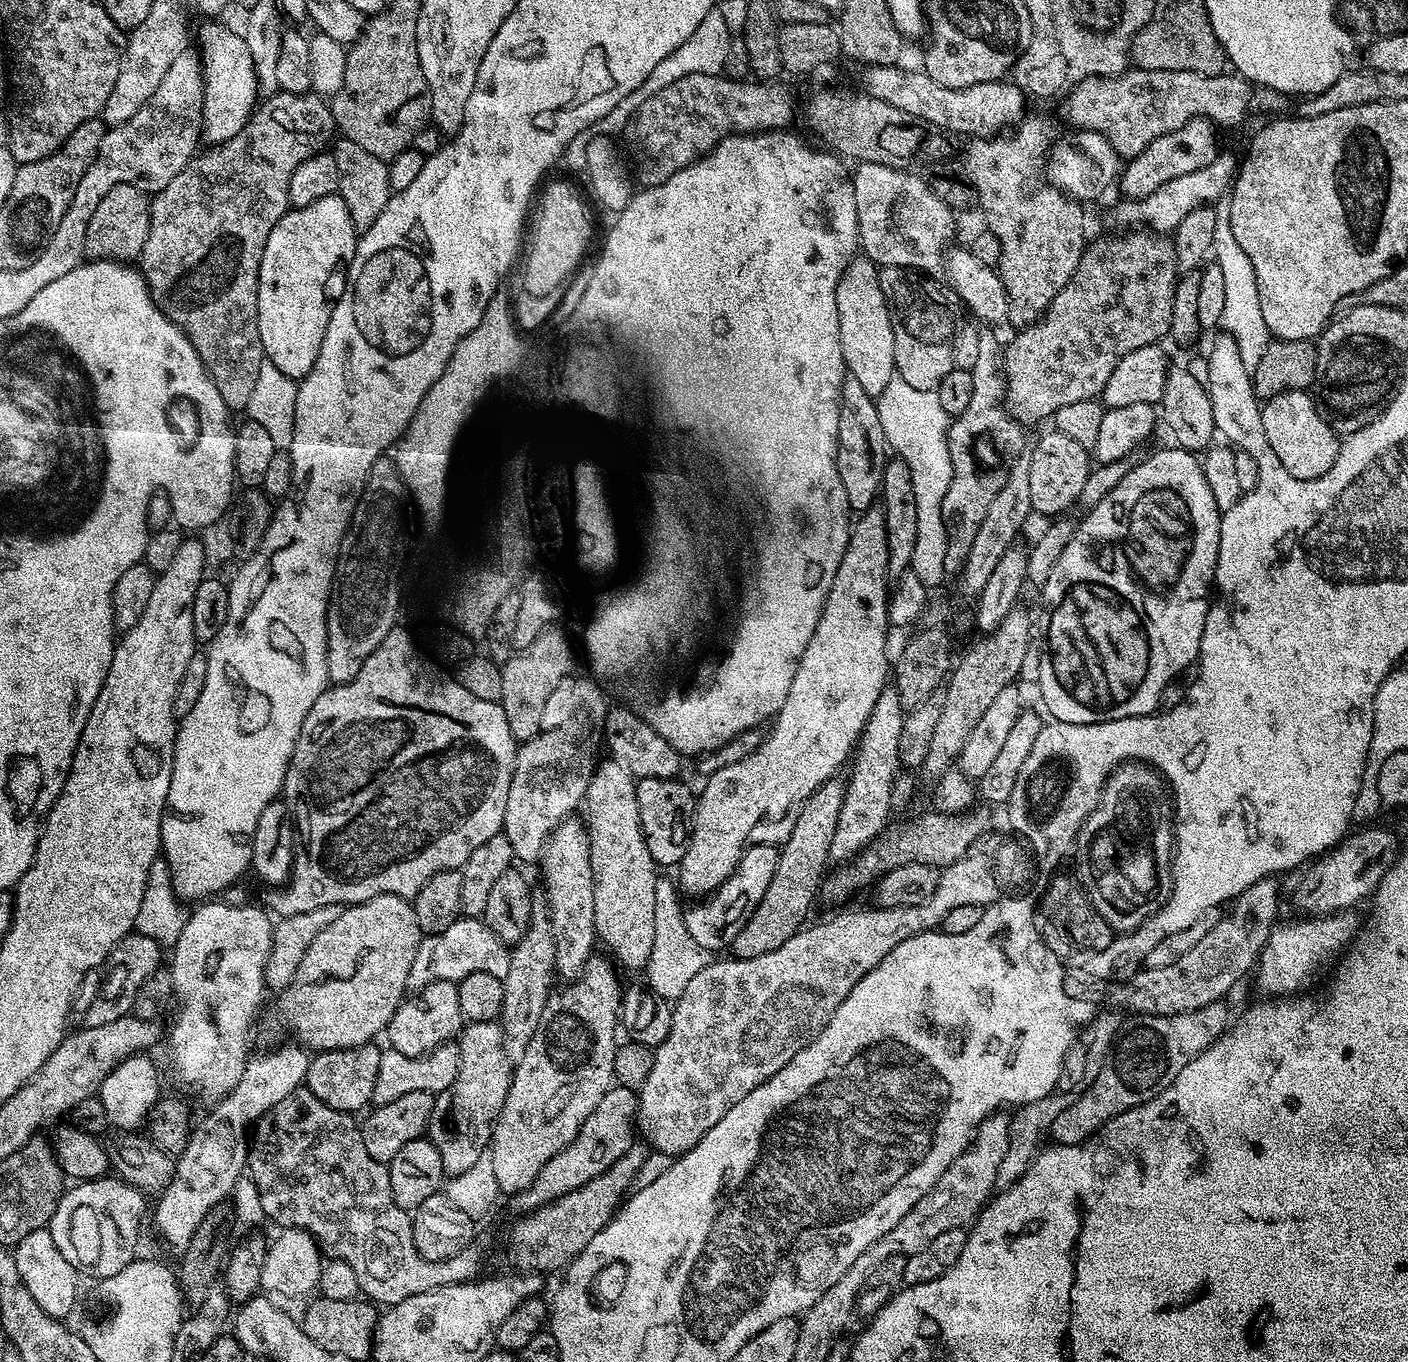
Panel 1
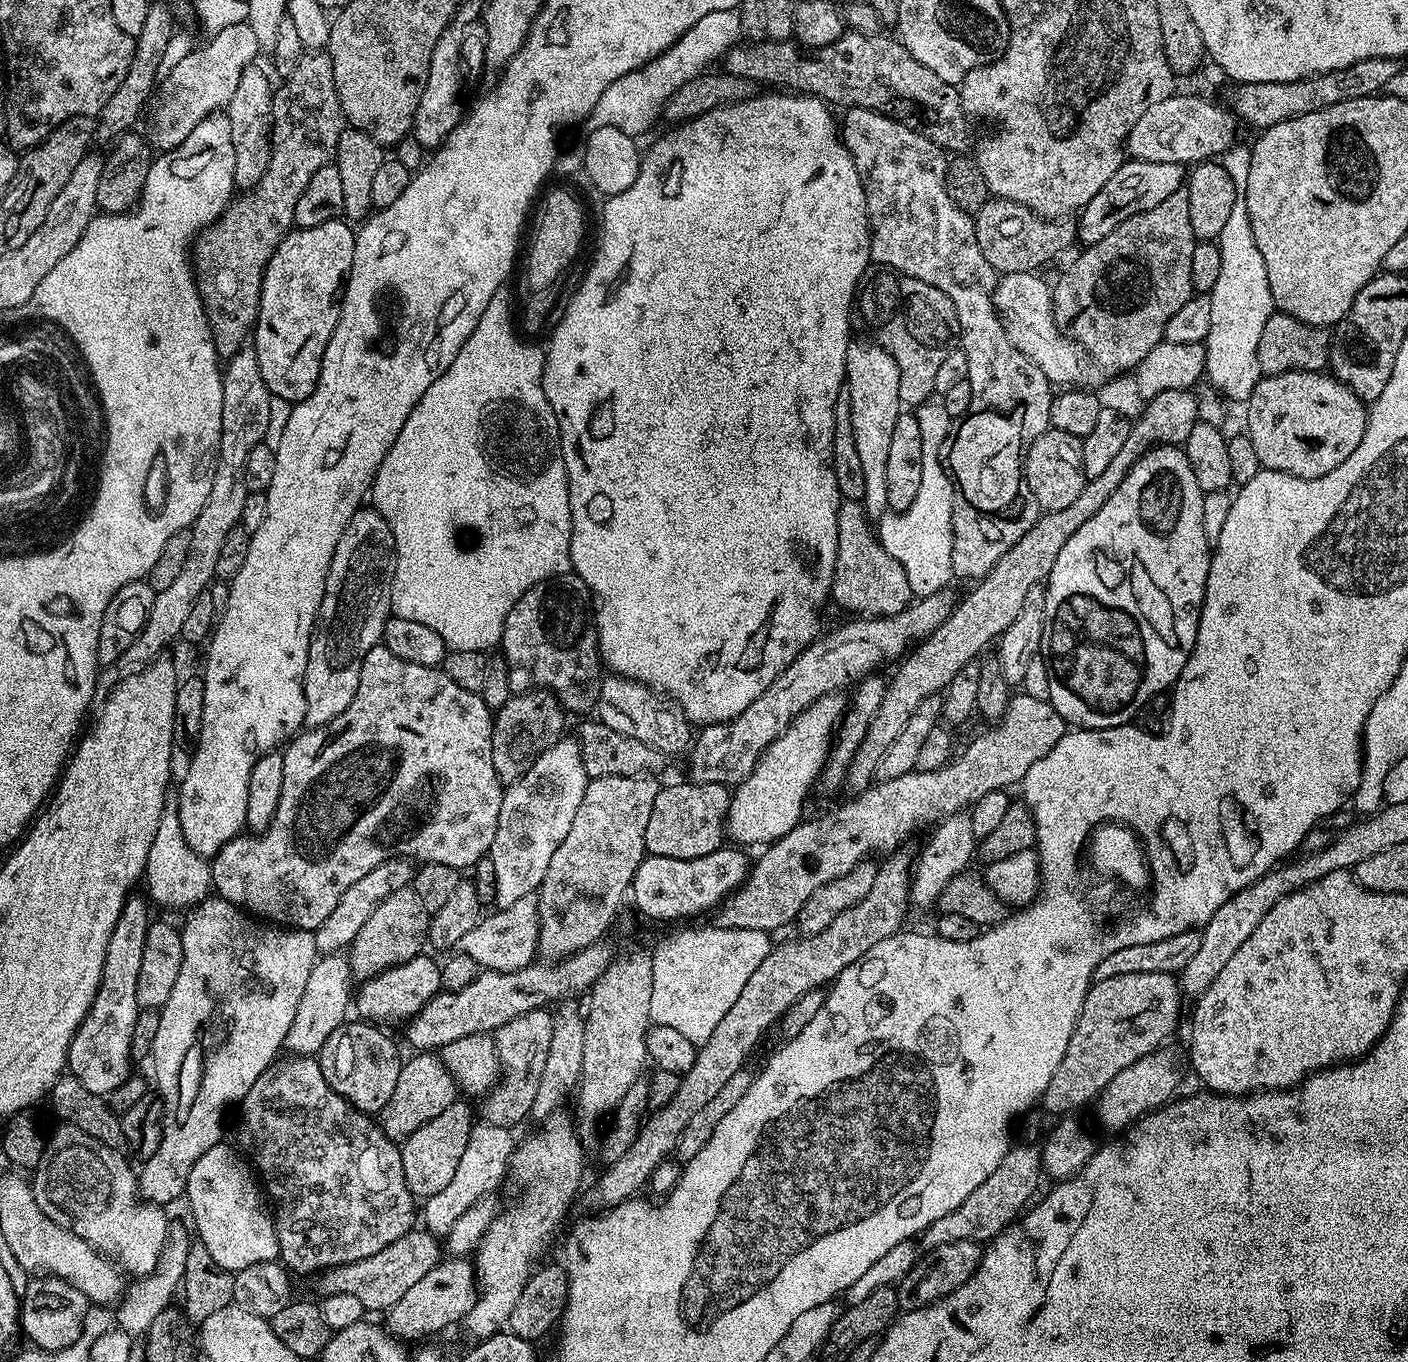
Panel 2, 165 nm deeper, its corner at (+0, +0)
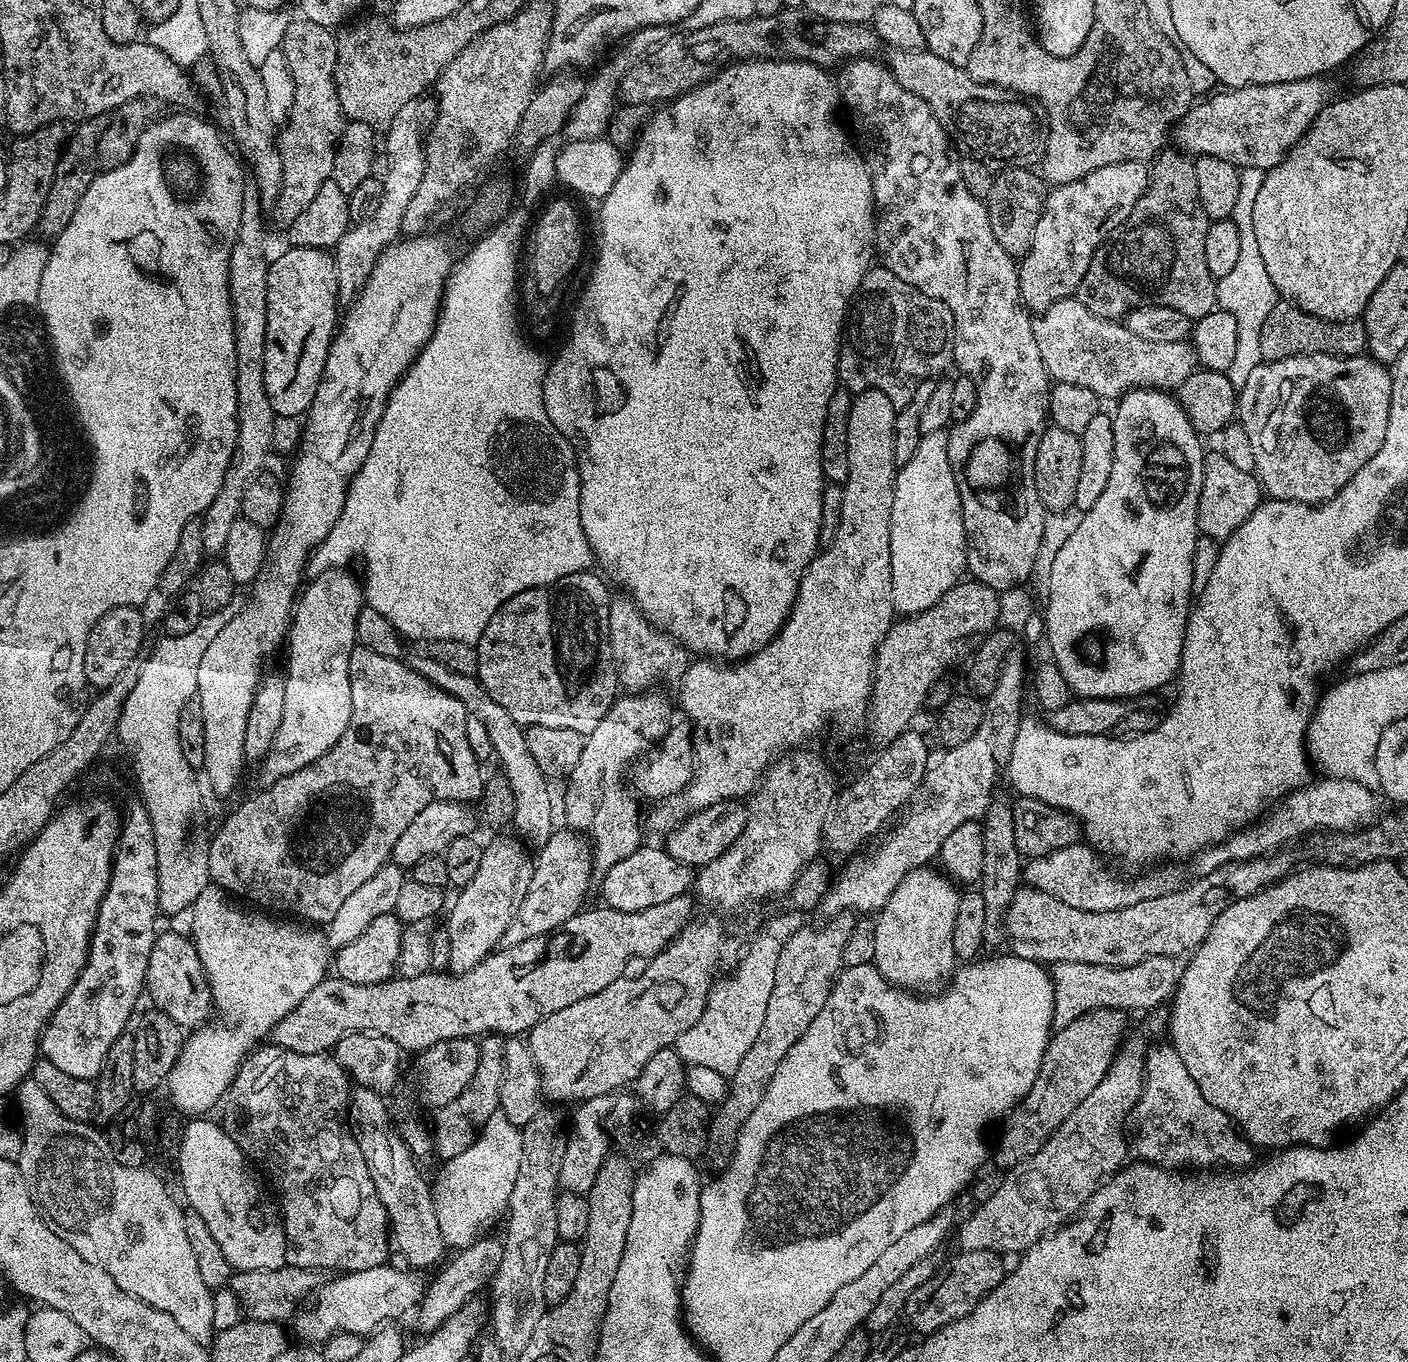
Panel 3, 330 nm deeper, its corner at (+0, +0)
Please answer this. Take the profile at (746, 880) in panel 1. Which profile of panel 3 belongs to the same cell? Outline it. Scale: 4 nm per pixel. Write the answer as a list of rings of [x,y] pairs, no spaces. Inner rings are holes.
[[[641,846],[634,854],[630,854],[630,858],[622,858],[622,862],[610,866],[610,870],[603,873],[602,880],[603,903],[607,907],[619,912],[637,912],[646,910],[646,906],[658,906],[658,902],[685,895],[693,887],[694,872],[689,865],[678,862],[678,858],[670,858],[663,847]]]

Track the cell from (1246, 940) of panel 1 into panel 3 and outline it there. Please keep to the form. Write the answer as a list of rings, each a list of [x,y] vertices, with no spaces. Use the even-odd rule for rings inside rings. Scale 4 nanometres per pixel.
[[[1099,1008],[1074,1018],[1070,1026],[1056,1028],[1051,1033],[1034,1086],[1030,1086],[1023,1100],[1003,1117],[1000,1145],[991,1149],[991,1163],[996,1163],[1000,1170],[1007,1170],[1038,1154],[1050,1134],[1054,1134],[1054,1130],[1058,1130],[1058,1126],[1062,1126],[1062,1122],[1086,1102],[1094,1086],[1102,1082],[1122,1043],[1124,1016],[1125,1013],[1118,1008]]]

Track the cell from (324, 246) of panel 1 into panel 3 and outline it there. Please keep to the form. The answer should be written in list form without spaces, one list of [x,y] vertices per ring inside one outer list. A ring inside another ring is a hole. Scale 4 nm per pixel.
[[[285,247],[280,257],[268,266],[266,278],[266,394],[277,416],[303,417],[314,402],[332,337],[338,327],[338,278],[332,252],[322,248]]]

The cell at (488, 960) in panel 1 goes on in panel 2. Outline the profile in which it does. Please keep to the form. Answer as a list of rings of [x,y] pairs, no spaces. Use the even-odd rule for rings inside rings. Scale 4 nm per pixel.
[[[535,895],[518,898],[514,906],[506,906],[485,915],[468,931],[458,945],[459,951],[470,954],[474,962],[478,962],[481,969],[489,972],[509,972],[522,970],[527,964],[537,959],[538,934],[540,933],[540,919],[538,918],[538,899]]]

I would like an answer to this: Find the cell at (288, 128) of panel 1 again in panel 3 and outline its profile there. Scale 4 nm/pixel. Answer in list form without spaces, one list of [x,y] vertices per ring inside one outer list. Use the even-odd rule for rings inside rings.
[[[292,18],[286,26],[282,47],[288,59],[290,74],[294,74],[294,106],[278,132],[282,158],[282,190],[276,199],[274,211],[281,220],[281,225],[287,226],[294,222],[294,218],[298,218],[298,214],[302,214],[302,210],[306,210],[306,206],[310,206],[310,201],[318,194],[318,190],[322,190],[325,182],[332,179],[336,143],[340,141],[346,117],[338,102],[336,89],[336,38],[333,29],[318,26],[318,22]]]

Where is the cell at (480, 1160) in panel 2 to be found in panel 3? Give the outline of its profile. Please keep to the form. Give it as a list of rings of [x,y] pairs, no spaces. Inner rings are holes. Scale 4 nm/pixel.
[[[503,1110],[490,1114],[490,1118],[480,1127],[480,1132],[462,1154],[443,1165],[440,1177],[431,1185],[434,1202],[434,1213],[437,1214],[438,1227],[442,1238],[449,1249],[459,1250],[470,1246],[479,1239],[482,1230],[495,1216],[503,1217],[508,1210],[510,1194],[514,1190],[514,1181],[518,1178],[518,1166],[522,1166],[522,1134],[520,1128]]]

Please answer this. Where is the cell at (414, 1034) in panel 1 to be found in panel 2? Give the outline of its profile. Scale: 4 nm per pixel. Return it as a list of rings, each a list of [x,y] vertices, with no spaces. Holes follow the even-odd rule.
[[[421,954],[410,958],[401,964],[395,964],[393,968],[382,970],[376,976],[363,981],[360,989],[354,992],[354,1012],[364,1022],[384,1022],[380,1020],[401,1020],[407,1022],[413,1016],[417,1016],[430,1002],[430,998],[437,996],[440,986],[440,964],[432,961],[428,954]]]

